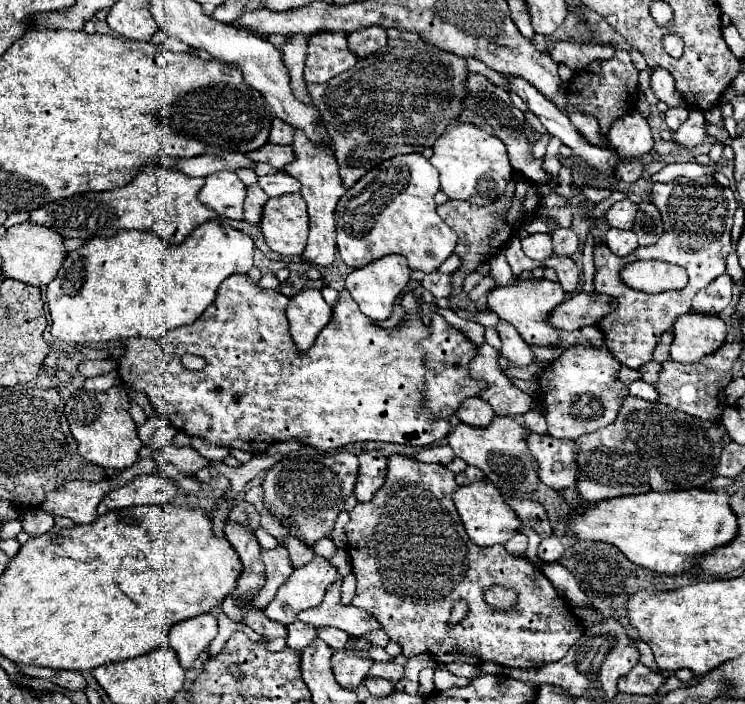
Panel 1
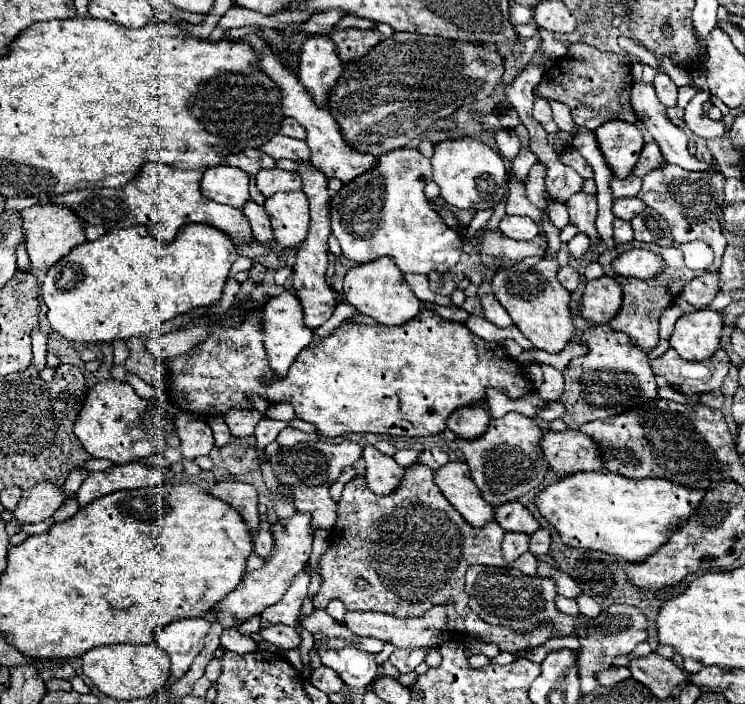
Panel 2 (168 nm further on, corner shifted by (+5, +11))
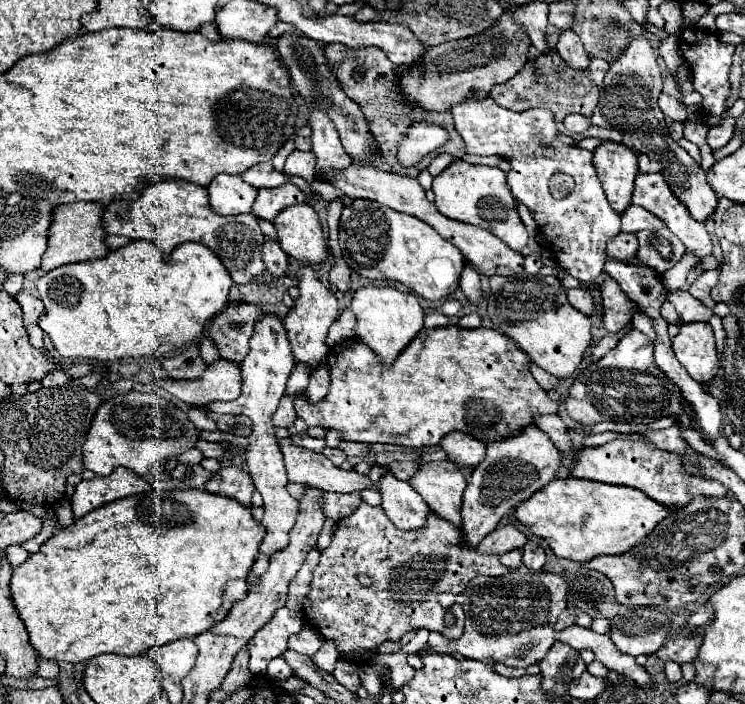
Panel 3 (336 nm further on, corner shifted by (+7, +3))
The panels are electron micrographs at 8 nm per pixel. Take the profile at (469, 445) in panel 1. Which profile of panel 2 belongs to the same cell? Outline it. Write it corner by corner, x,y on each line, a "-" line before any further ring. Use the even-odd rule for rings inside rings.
509,412
501,420
491,420
483,436
475,440
455,440
455,442
457,448
463,452
463,458
471,468
471,478
483,492
483,498
497,506
509,500
517,500
541,486
547,472
547,462
539,454
541,436
543,432
535,424
535,420
519,412

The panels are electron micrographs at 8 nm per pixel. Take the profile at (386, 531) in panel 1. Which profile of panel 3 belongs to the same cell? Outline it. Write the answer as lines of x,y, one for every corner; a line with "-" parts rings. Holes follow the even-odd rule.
361,502
361,506
339,522
331,544
321,552
321,562
313,570
309,594
303,600
303,620
317,628
325,640
333,640
339,658
359,663
355,655
373,652
383,642
397,642
413,628
429,628
441,632
449,640
463,634
465,614
461,604
453,604
455,626
445,626
445,608
437,596
441,592
461,594
467,582
475,576
503,576
509,568
499,562
499,556
479,554
463,544
463,534
457,526
431,514
425,528
403,532
381,512
381,508
-
359,574
367,574
373,586
363,588
357,582

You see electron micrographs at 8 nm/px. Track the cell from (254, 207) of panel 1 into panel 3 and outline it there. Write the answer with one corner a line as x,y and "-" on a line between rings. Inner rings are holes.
267,240
263,244
263,260
267,266
267,272
273,274
275,278
285,278
289,270
289,258
287,254
277,246
277,242

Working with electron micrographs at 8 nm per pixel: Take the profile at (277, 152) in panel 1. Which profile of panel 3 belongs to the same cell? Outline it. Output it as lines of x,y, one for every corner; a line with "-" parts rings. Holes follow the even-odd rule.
293,150
287,156
283,172
289,176
299,176
311,184
315,180
315,156
313,156
313,152

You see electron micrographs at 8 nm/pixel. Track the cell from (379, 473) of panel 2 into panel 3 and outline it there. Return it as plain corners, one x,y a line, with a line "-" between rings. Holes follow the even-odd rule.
387,474
379,480
383,504
381,508
389,516
389,520
401,530
419,530
427,524
427,516
431,508
427,502
407,484

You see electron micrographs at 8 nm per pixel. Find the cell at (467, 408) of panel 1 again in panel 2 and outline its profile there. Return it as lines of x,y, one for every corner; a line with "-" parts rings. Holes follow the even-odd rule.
473,404
467,408
457,408
447,422
447,428
453,430
459,438
477,438
489,426
489,414
481,404

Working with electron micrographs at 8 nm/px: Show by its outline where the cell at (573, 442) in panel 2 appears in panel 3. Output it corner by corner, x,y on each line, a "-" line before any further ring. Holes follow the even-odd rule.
613,440
605,446
595,448
583,448
577,452
577,460
571,466
571,472
575,478
585,480
597,480
603,484
621,484
621,486
633,486
647,494
651,500
663,504
665,508
677,510
691,502
693,496
727,496
729,490
723,484
717,484
717,480
705,480
705,476
693,476
691,472
685,472
681,458
673,456
673,452
661,452
661,448
653,448
651,444
645,444
643,440

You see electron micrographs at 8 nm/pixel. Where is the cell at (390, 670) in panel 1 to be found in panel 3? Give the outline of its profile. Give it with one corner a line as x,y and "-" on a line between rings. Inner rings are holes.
305,626
299,634
293,634
289,638
289,650
303,654
303,656
311,656
321,648
323,642
323,636
315,628

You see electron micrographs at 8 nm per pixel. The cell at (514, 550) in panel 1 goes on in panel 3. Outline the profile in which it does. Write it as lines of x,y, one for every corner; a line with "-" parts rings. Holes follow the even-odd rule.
511,550
511,552
505,552
505,554
501,554
499,556
499,560
501,560
501,564
503,566
507,566
507,568
511,568
511,570
515,570
517,566
521,566
521,550

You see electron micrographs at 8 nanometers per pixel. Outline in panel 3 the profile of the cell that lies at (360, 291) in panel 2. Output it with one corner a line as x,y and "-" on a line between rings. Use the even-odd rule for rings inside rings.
365,286
353,292
351,310
357,318
353,336
361,338
379,358
383,366
393,364
393,360
399,356
399,352
419,334
423,328
423,310
419,306
419,300
411,292
401,292
391,286

